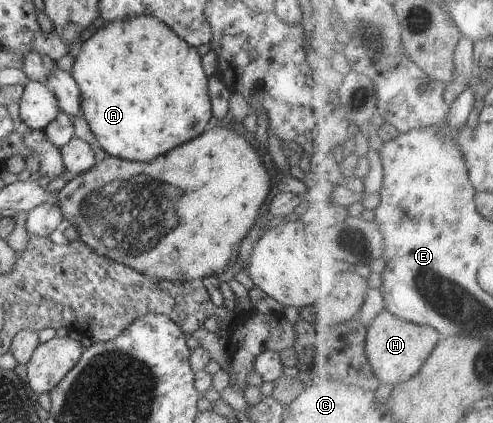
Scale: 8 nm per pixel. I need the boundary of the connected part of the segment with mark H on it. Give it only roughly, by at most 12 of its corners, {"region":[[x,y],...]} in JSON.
{"region":[[387,309],[367,350],[383,383],[422,371],[443,338]]}

